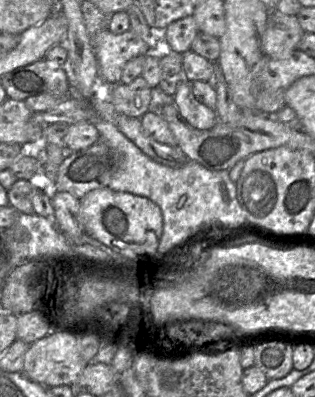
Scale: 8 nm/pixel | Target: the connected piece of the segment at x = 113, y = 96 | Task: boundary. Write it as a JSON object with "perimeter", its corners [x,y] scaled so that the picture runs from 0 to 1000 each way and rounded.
{"perimeter":[[[444,191],[413,212],[375,209],[349,234],[349,254],[378,287],[413,297],[448,297],[473,280],[483,222]]]}

